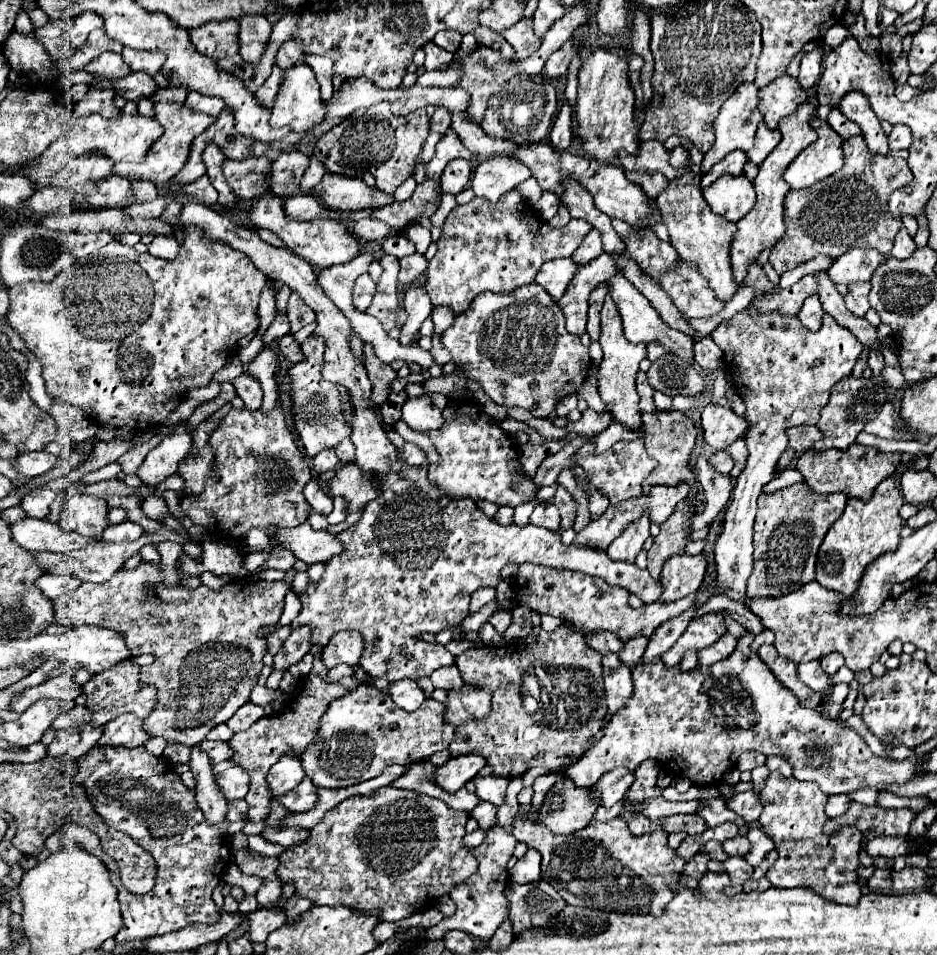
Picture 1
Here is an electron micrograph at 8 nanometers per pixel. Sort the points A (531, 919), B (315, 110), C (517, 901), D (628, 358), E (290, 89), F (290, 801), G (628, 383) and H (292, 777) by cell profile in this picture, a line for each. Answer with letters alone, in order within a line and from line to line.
A C
B E
D G
F
H

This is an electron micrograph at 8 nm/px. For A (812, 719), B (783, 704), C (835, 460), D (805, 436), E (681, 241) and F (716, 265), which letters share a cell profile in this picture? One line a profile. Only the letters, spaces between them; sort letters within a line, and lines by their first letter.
A B
C
D
E F

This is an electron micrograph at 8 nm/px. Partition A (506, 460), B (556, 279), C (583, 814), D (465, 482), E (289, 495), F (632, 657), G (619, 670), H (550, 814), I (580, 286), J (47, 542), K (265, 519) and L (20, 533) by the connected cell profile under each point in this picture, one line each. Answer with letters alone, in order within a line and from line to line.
A D
B
C H
E K
F
G
I
J L

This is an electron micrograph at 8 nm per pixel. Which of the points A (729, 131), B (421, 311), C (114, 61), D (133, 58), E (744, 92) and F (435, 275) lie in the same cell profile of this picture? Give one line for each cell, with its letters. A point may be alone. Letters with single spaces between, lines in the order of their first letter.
A E
B
C
D
F

